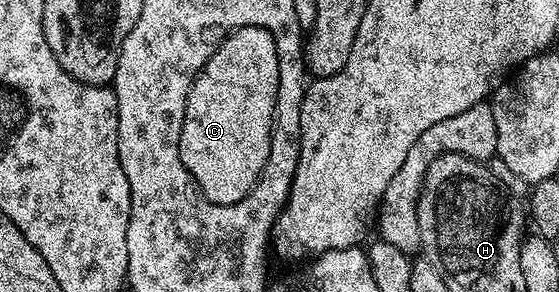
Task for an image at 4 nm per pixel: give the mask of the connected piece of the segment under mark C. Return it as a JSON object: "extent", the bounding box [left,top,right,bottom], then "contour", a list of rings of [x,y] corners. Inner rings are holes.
{"extent":[179,26,280,206],"contour":[[[240,26],[217,45],[210,60],[191,84],[182,132],[179,133],[179,158],[203,197],[211,203],[225,206],[244,199],[260,178],[269,158],[277,92],[280,89],[280,53],[276,39],[273,31],[261,26]],[[234,167],[236,170],[228,174],[228,187],[221,186],[226,169]]]}

